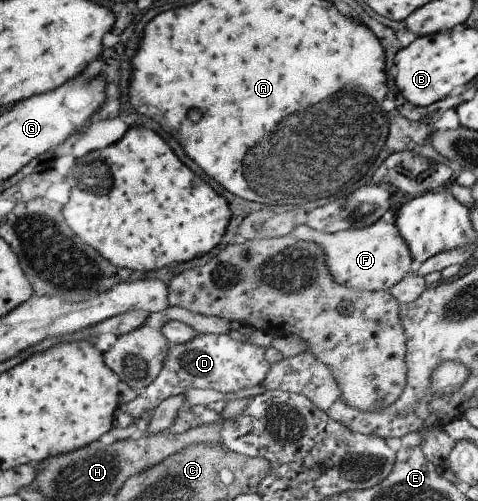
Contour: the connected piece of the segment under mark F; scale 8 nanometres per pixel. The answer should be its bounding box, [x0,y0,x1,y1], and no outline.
[292,218,415,291]

